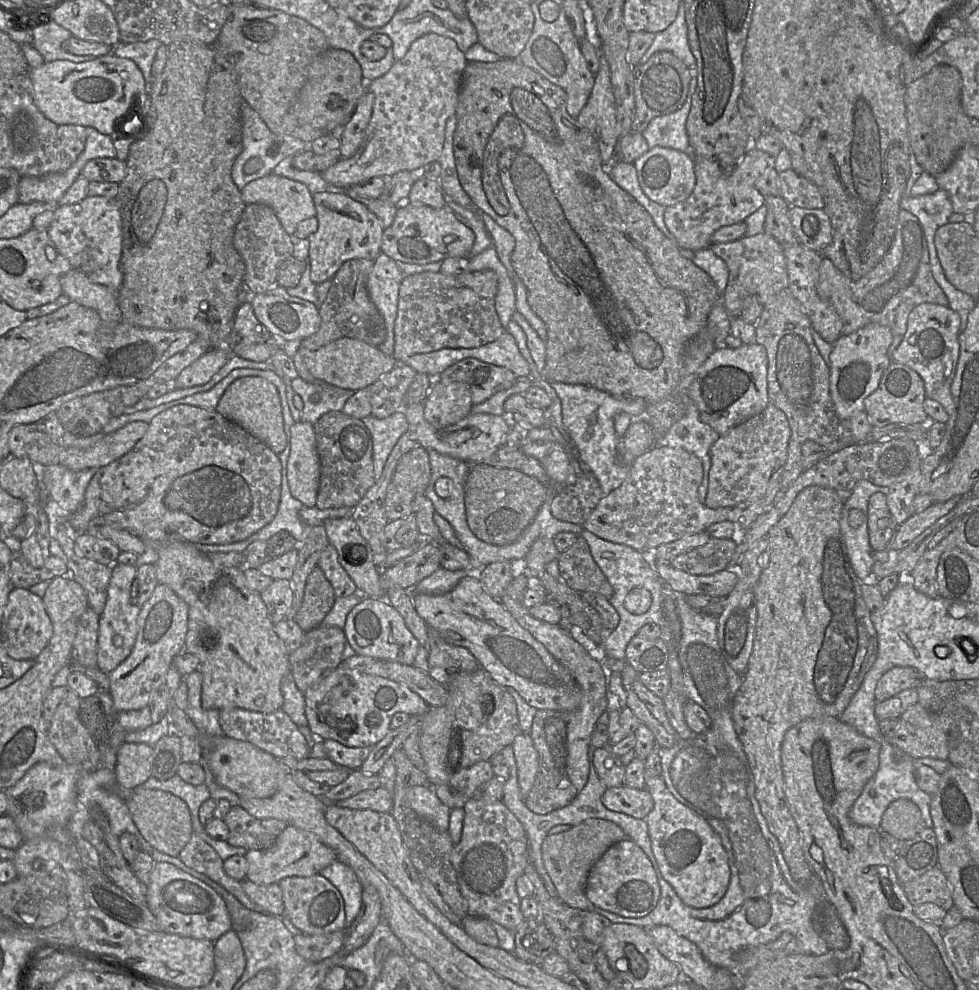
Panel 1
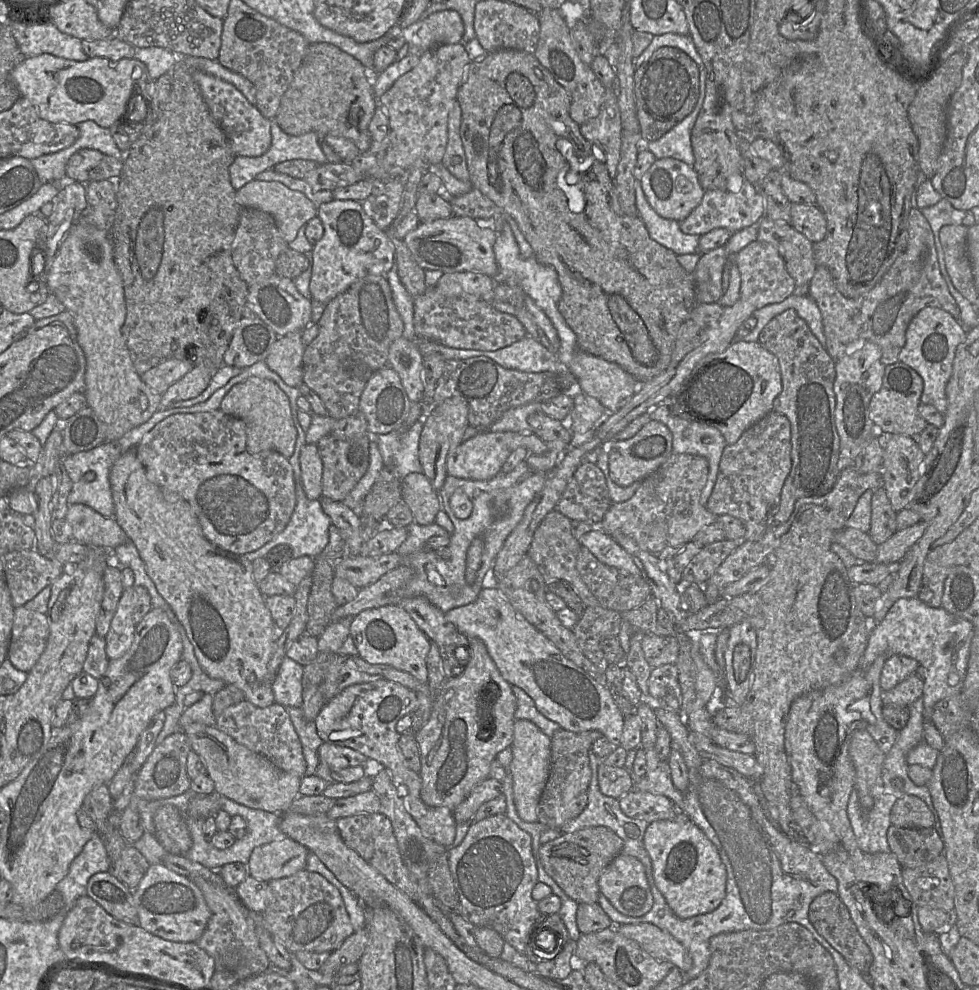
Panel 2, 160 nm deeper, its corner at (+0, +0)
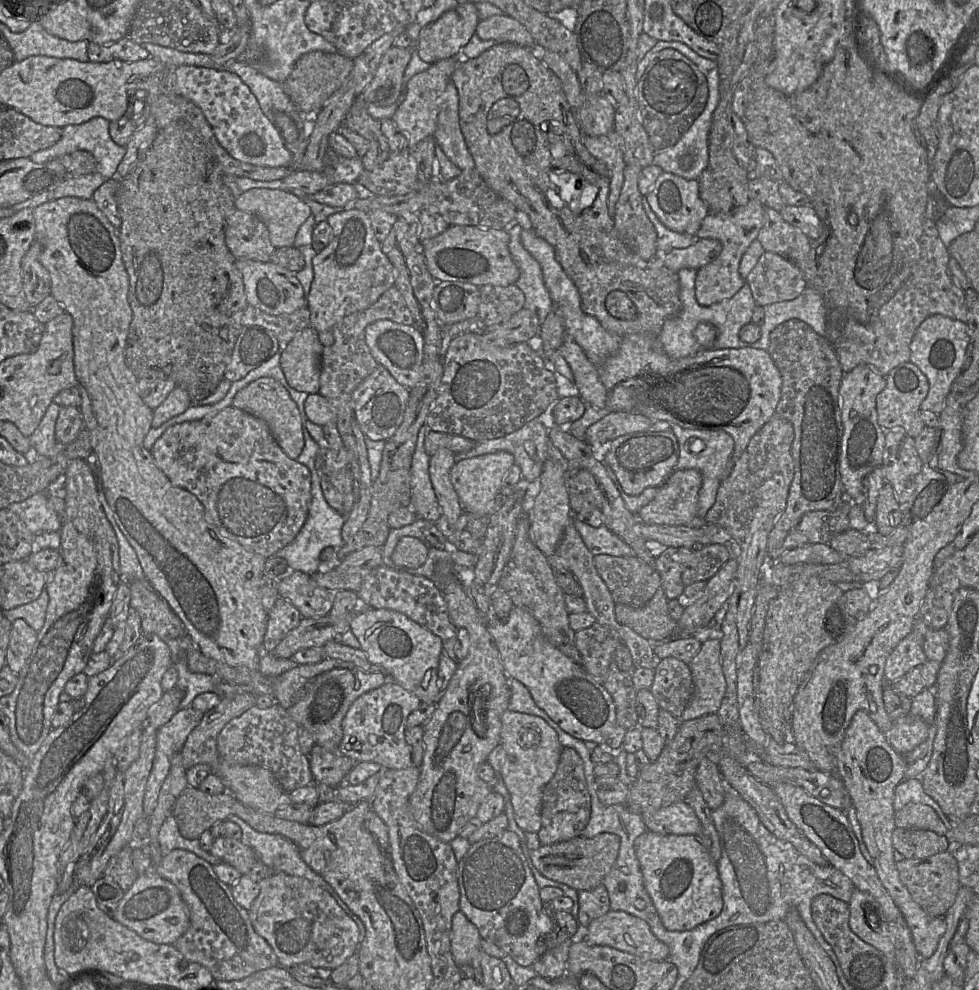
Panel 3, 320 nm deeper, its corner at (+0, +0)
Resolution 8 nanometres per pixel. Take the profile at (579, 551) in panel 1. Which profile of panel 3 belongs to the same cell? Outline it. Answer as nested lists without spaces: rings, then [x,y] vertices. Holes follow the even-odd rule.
[[[596,555],[593,561],[615,604],[641,607],[662,588],[661,576],[654,564],[648,564],[635,555]]]

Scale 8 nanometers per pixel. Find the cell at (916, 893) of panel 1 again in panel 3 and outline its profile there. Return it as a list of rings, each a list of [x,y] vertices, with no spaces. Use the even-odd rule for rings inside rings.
[[[950,851],[937,853],[927,858],[903,859],[896,862],[896,868],[902,884],[912,899],[930,916],[944,917],[955,902],[961,884],[959,882],[958,863]]]

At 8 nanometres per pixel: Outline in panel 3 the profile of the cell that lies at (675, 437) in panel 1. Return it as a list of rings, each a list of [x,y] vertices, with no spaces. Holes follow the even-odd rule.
[[[671,423],[671,429],[679,443],[676,469],[696,469],[702,475],[702,485],[698,497],[698,516],[705,518],[715,503],[721,475],[734,451],[734,440],[722,430],[695,430],[676,423]]]

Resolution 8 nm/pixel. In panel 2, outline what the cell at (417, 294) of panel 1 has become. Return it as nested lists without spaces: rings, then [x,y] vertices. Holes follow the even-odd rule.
[[[435,287],[413,298],[413,324],[416,336],[447,347],[495,351],[507,347],[527,335],[515,315],[496,310],[491,302],[474,295],[445,296]]]

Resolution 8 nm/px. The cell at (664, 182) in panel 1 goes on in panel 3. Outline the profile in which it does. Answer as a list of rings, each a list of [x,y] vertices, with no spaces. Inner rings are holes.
[[[669,172],[660,174],[645,199],[667,228],[690,236],[696,236],[703,219],[710,213],[709,207],[700,198],[698,181],[687,180]]]

